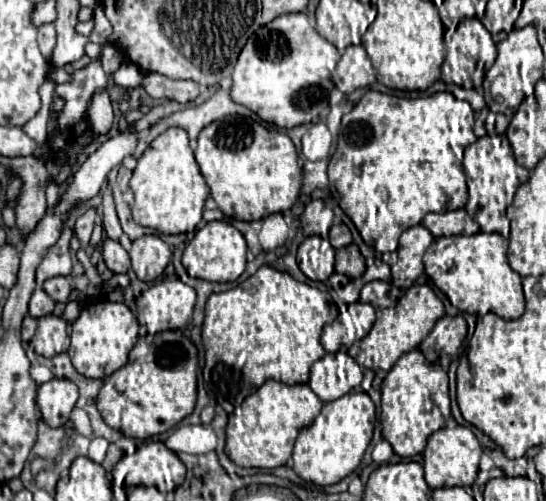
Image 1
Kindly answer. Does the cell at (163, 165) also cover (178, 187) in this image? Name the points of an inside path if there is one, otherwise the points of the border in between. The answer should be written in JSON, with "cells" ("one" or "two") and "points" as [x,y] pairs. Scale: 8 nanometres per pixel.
{"cells":"one","points":[[173,181]]}

